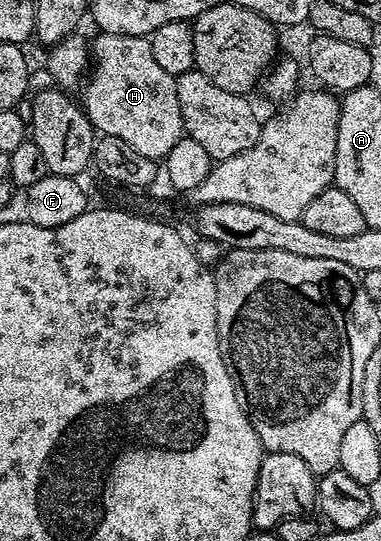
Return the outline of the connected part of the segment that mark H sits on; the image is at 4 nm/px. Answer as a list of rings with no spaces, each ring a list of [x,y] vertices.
[[[105,32],[98,36],[95,45],[93,41],[93,72],[81,96],[83,112],[100,134],[117,135],[117,139],[125,139],[140,155],[162,162],[185,135],[181,103],[177,103],[176,77],[153,59],[153,47],[147,37]]]

